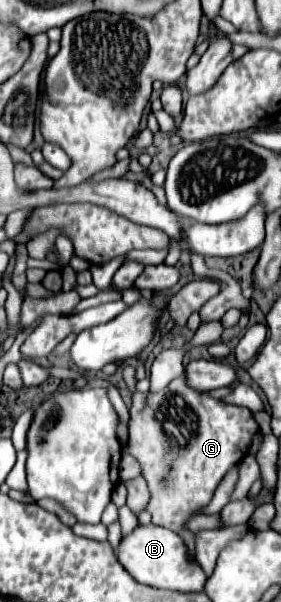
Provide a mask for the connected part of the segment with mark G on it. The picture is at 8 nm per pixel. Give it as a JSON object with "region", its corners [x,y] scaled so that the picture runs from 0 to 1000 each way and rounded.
{"region":[[[648,625],[562,654],[498,654],[477,648],[463,731],[441,741],[441,754],[484,761],[498,787],[527,801],[534,831],[520,847],[541,867],[633,884],[662,900],[676,927],[690,924],[690,887],[662,880],[669,860],[740,841],[797,787],[875,757],[911,718],[918,704],[883,678],[797,671],[733,651],[698,651]]]}

